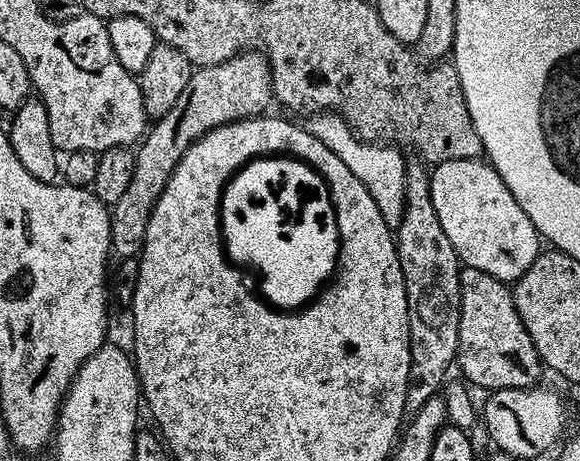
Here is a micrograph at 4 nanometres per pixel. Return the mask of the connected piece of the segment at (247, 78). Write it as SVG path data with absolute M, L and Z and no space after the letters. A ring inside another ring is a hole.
M240 54L233 60L223 64L223 72L209 72L199 68L199 84L189 82L191 92L185 90L181 98L177 98L177 106L169 110L171 120L163 124L163 128L154 125L145 139L138 145L134 153L135 169L132 181L121 200L110 209L111 213L111 256L119 260L134 261L143 251L143 241L147 239L149 222L163 189L179 163L185 158L183 144L196 144L200 140L195 132L199 128L191 128L191 124L203 124L210 132L226 129L226 124L238 126L246 121L262 117L263 112L273 104L275 87L271 84L271 62L266 55L247 56ZM175 132L187 132L187 136L175 136Z

